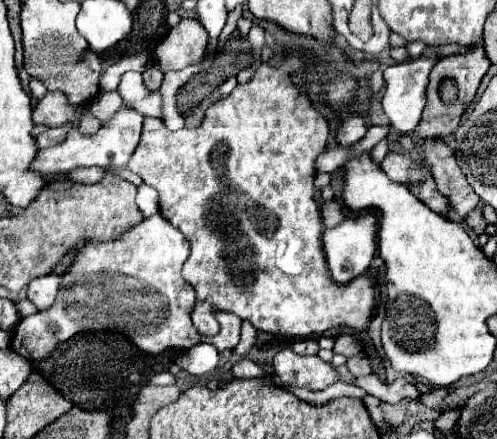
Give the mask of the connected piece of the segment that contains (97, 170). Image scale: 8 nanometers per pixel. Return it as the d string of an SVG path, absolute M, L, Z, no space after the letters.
M80 167L80 169L74 169L68 177L76 183L98 183L102 175L104 175L102 167Z

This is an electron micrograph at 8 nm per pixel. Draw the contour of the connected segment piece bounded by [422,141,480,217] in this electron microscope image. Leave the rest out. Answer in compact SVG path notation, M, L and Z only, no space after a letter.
M426 141L422 145L422 155L432 169L438 191L450 201L460 217L466 217L466 213L472 211L480 199L456 165L452 149L442 141Z

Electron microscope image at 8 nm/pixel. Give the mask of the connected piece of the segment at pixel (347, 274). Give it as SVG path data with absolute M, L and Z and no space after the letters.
M358 213L346 217L338 227L324 231L324 253L330 275L336 283L350 283L358 275L366 273L376 251L376 217L374 213Z

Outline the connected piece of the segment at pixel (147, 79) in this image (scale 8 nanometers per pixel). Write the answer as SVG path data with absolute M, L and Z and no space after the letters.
M150 67L150 69L146 69L142 75L144 75L144 83L146 83L146 89L148 89L148 91L158 91L158 89L160 89L162 77L164 77L162 71Z

